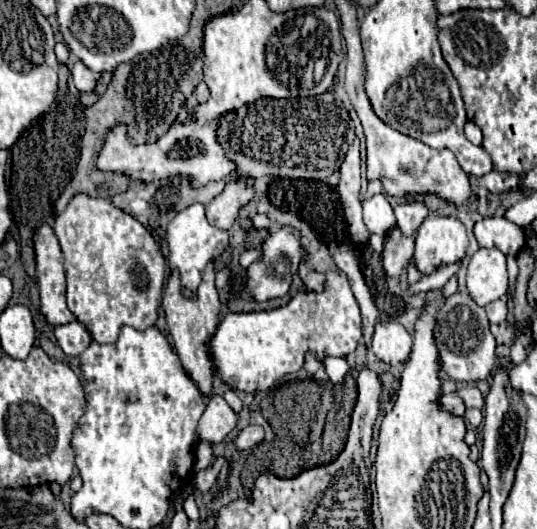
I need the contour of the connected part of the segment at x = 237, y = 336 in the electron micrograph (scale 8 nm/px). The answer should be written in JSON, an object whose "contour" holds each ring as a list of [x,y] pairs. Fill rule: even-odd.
{"contour":[[[326,272],[326,286],[322,292],[314,290],[302,290],[298,292],[286,306],[266,310],[266,312],[240,312],[240,314],[226,314],[220,322],[210,346],[212,356],[216,362],[216,370],[222,376],[222,380],[234,388],[244,392],[256,392],[256,390],[268,390],[272,388],[284,374],[298,372],[304,368],[306,354],[314,354],[318,360],[326,356],[340,356],[346,358],[352,354],[362,338],[362,316],[358,302],[350,290],[348,278],[344,278],[342,272]]]}

